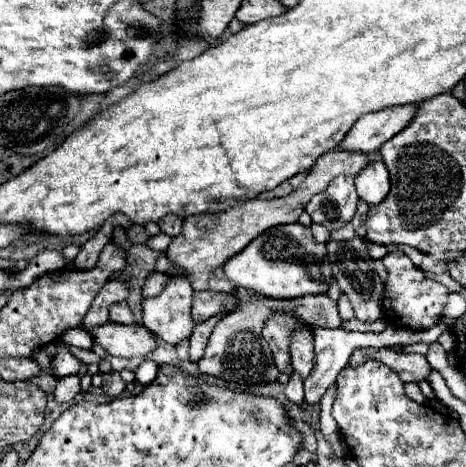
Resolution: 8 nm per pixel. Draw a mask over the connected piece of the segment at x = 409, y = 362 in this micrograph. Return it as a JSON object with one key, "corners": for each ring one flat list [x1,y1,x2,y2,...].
{"corners":[[358,348,350,358,350,366,358,366,366,360,382,360,386,366,390,366,402,378,402,382,426,380,426,376,432,370,424,356,404,354,404,352,396,352,392,348]]}

